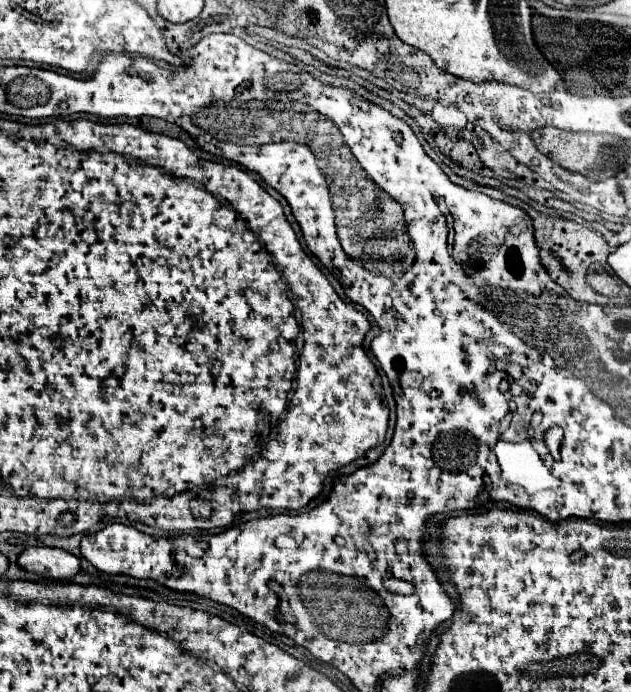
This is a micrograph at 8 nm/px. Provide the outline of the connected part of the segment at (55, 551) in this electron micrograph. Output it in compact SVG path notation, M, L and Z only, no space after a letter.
M25 548L17 564L43 578L69 580L79 572L79 558L61 548Z

